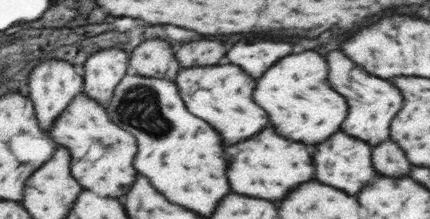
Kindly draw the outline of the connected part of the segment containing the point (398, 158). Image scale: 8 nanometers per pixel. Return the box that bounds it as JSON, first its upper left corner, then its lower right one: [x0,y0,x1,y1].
[375,140,411,178]

